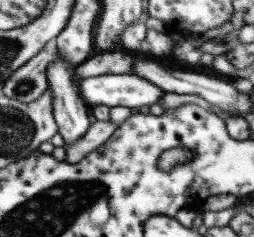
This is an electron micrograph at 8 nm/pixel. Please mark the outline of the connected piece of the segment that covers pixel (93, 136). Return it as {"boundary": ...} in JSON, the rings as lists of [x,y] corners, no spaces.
{"boundary":[[[110,119],[96,120],[95,123],[91,123],[86,135],[80,139],[79,143],[67,149],[65,161],[69,164],[78,163],[88,153],[108,141],[110,135],[117,131],[118,127],[120,126],[111,122]]]}

